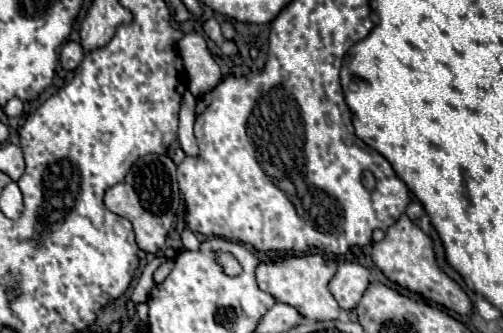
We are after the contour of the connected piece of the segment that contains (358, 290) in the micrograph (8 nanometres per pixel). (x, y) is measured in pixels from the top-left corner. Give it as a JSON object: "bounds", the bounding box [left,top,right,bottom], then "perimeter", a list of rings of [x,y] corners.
{"bounds":[330,262,370,310],"perimeter":[[[342,262],[330,282],[330,292],[340,304],[340,308],[352,310],[358,306],[368,284],[370,284],[368,268],[356,262]]]}

